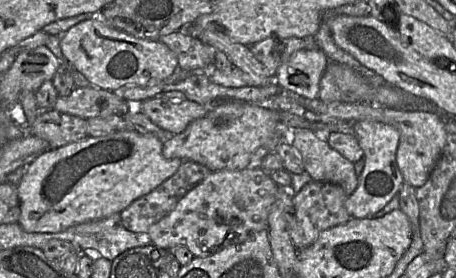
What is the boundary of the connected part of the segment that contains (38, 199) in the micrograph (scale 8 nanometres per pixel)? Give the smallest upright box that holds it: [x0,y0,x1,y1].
[17,131,183,233]

